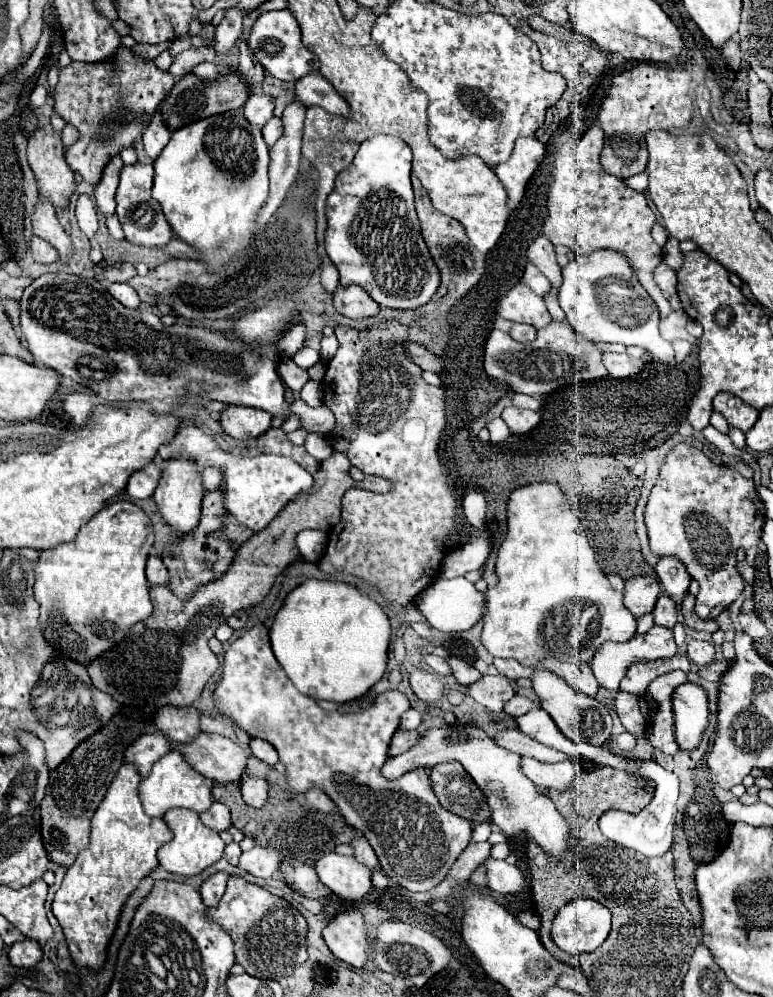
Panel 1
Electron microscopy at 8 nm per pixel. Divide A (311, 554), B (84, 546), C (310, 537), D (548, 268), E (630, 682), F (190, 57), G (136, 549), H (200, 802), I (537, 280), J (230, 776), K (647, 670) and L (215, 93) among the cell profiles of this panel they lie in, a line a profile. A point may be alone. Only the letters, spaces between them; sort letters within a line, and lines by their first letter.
A C
B G
D
E K
F
H
I
J
L

